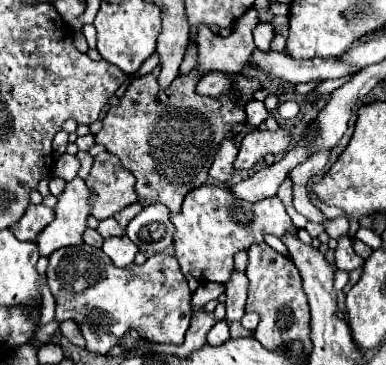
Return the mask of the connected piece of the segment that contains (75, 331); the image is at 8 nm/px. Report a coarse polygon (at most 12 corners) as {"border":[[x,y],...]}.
{"border":[[76,321],[60,325],[62,335],[74,345],[84,345],[80,327]]}

